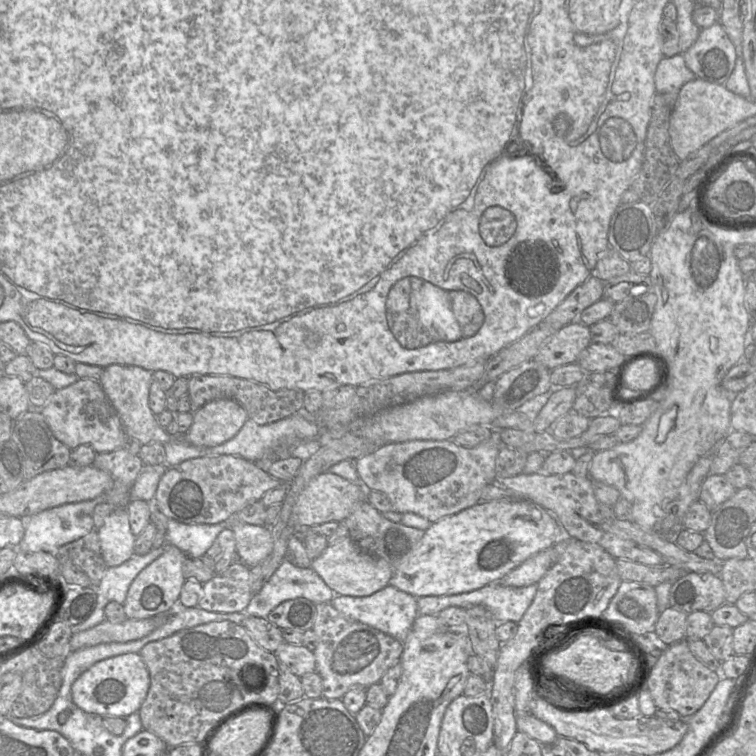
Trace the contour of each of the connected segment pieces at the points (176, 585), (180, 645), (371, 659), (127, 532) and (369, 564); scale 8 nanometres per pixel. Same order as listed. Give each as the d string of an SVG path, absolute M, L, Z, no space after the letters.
M165 544L161 556L145 567L131 583L123 603L126 618L145 619L173 611L178 605L181 589L186 581L182 566L186 554L174 545Z
M218 621L184 629L169 637L146 644L140 650L139 654L144 660L150 674L150 688L138 711L143 726L142 730L147 730L155 734L163 740L169 748L174 748L182 744L199 743L208 730L222 716L238 707L254 706L270 710L277 702L279 693L280 662L278 661L275 653L266 651L260 647L241 624L236 624L232 621Z
M330 603L316 604L316 619L312 630L317 637L317 645L313 651L316 659L316 671L322 678L322 698L341 699L348 690L355 687L368 688L379 683L386 671L400 661L403 644L371 626L358 621L346 619Z
M116 508L97 532L107 567L119 566L134 555L136 536L131 532L126 508Z
M350 536L328 545L310 567L323 579L334 595L364 597L389 585L394 570L384 559L362 551Z

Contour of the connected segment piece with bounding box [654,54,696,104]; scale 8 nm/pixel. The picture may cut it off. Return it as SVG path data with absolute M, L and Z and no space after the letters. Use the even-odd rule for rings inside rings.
M682 54L663 57L654 75L655 89L659 94L672 96L674 104L679 90L695 78L695 74L686 66Z

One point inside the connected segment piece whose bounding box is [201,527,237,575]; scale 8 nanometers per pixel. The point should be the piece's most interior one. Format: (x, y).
(222, 553)

